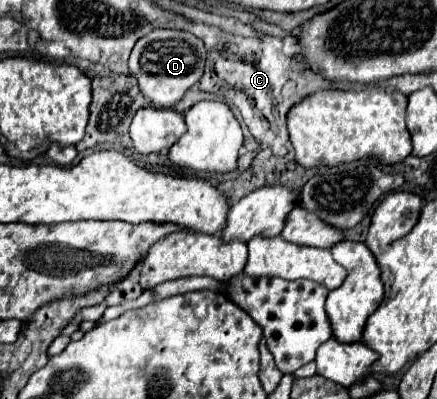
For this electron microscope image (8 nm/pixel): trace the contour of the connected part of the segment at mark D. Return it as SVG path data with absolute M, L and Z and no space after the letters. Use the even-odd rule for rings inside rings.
M156 30L148 36L140 38L130 54L130 74L138 78L140 92L156 106L156 108L172 108L184 92L196 84L204 72L206 64L206 48L200 38L182 30ZM148 60L148 66L142 64Z

